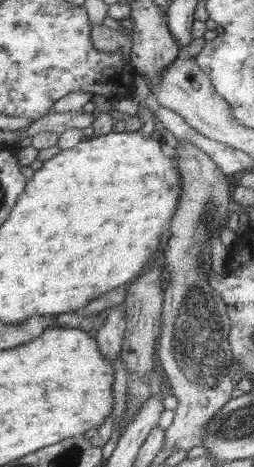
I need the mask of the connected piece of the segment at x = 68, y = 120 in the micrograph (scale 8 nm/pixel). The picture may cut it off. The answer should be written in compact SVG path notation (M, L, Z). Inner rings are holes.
M49 112L41 118L35 119L26 127L19 129L20 139L32 138L37 132L54 132L60 135L69 129L84 129L87 132L95 119L96 112Z

